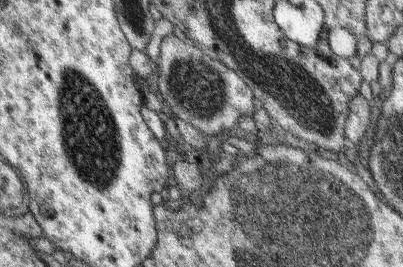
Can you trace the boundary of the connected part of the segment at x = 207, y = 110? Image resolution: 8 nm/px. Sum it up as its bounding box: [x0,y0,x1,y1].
[156,34,257,141]

